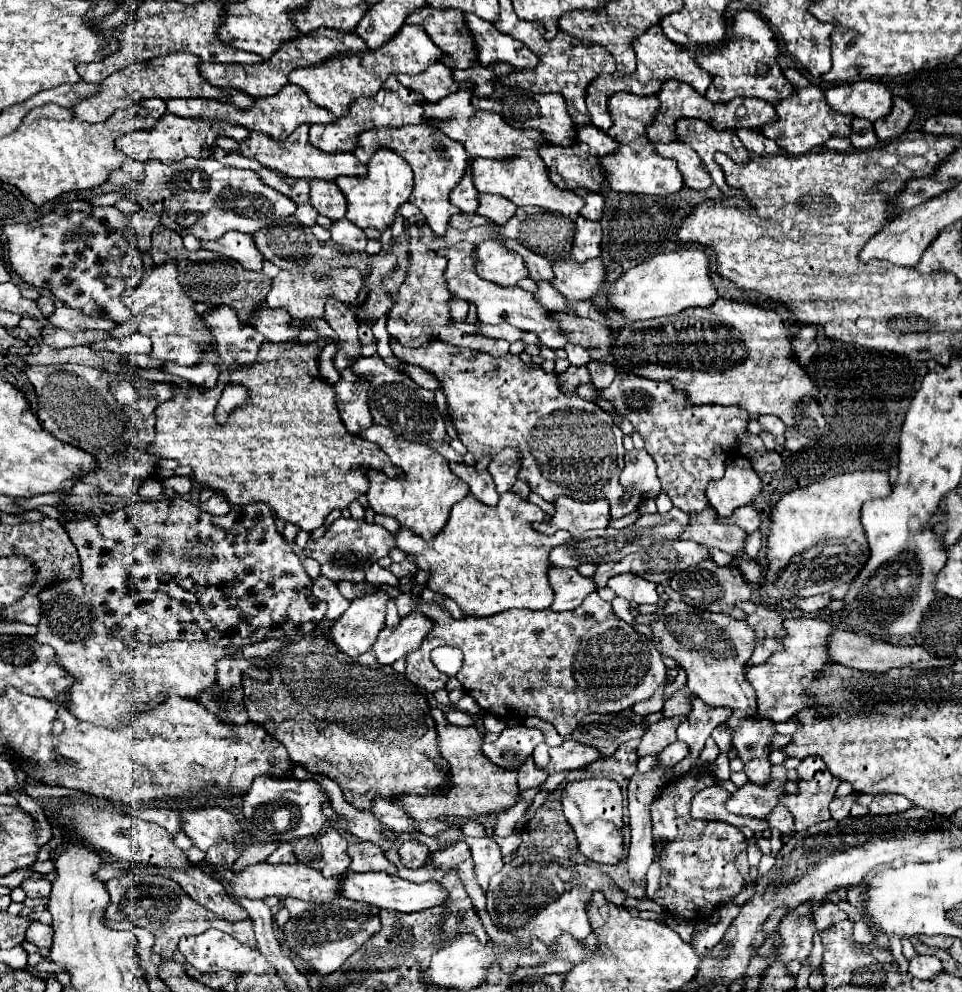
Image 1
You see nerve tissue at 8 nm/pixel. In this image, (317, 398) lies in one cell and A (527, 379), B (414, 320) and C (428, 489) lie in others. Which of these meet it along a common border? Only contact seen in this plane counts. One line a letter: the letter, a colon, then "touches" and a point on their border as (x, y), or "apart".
A: apart
B: apart
C: touches (376, 444)

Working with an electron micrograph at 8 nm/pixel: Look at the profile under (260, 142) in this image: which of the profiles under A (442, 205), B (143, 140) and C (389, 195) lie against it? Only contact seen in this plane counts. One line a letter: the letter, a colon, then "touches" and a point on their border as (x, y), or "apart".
A: touches (358, 159)
B: touches (233, 139)
C: touches (354, 176)

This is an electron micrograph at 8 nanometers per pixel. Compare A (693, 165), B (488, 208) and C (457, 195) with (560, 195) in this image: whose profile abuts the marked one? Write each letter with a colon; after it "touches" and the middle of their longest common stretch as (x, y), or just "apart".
A: apart
B: touches (501, 197)
C: touches (472, 179)

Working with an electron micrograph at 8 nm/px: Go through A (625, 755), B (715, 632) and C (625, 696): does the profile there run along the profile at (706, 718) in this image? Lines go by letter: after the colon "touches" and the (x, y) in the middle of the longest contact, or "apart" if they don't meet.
A: apart
B: touches (709, 705)
C: apart

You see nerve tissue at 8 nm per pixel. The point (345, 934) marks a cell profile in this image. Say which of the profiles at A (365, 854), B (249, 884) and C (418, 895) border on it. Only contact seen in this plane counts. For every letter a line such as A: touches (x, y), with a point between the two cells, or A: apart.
A: apart
B: touches (310, 902)
C: touches (361, 901)

